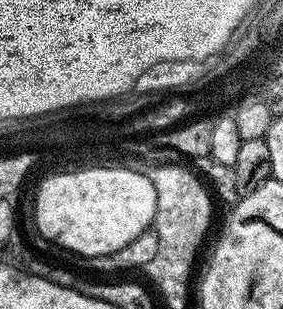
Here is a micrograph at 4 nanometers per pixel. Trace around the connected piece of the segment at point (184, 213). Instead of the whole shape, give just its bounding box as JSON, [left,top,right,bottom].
[150,166,212,269]

